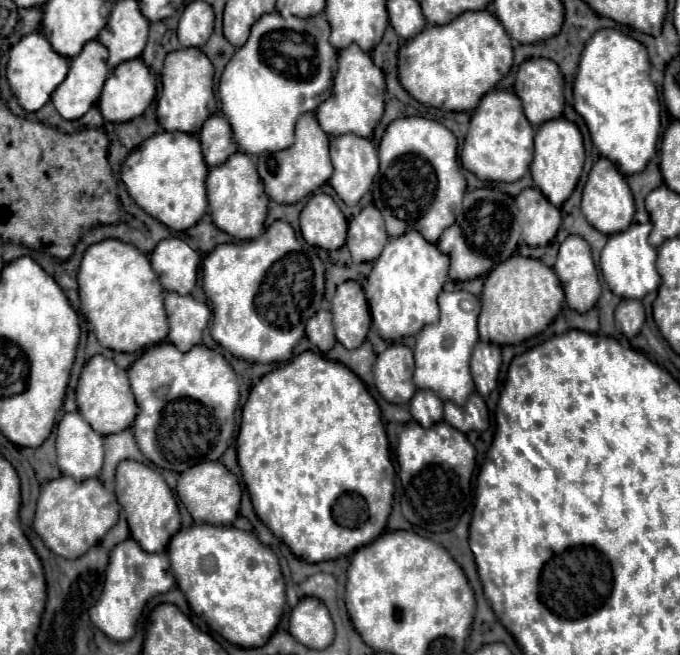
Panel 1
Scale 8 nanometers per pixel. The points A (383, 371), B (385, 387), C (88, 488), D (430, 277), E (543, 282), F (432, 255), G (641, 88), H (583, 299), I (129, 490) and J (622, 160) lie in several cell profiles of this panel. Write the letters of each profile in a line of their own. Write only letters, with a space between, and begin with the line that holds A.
A B
C
D F
E
G J
H
I

